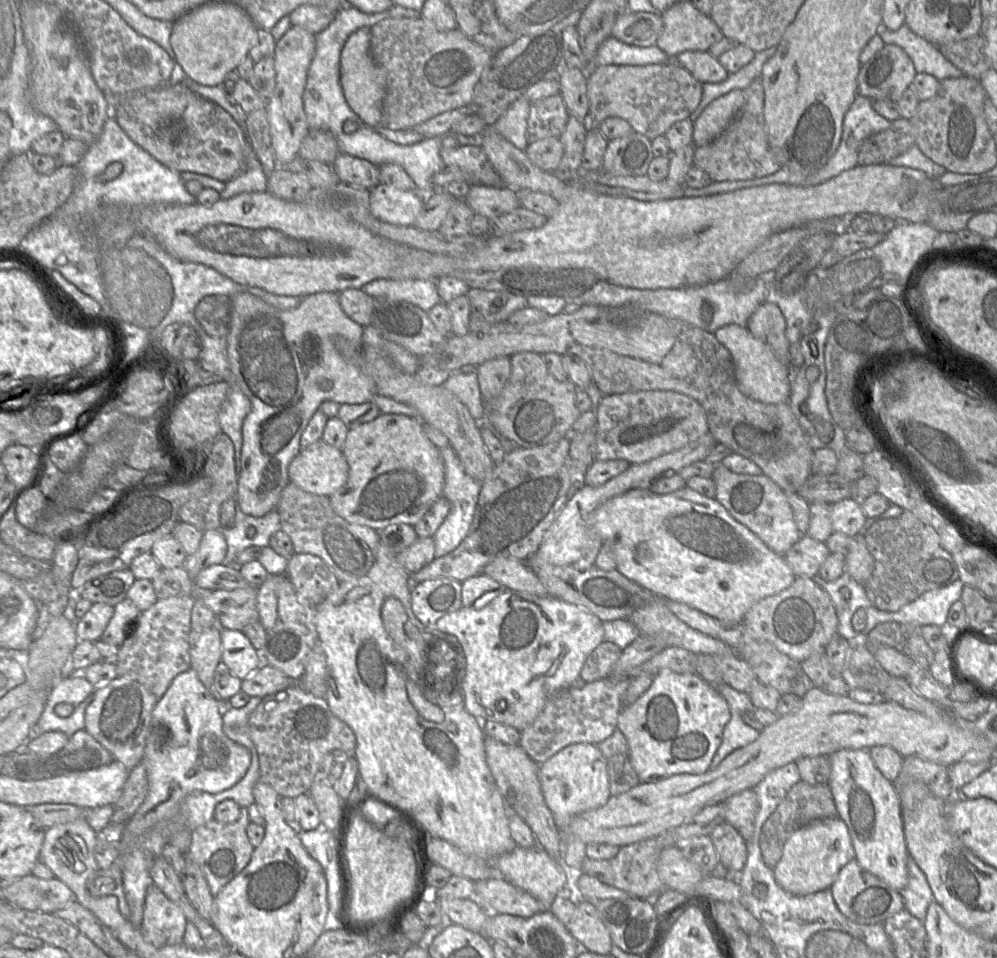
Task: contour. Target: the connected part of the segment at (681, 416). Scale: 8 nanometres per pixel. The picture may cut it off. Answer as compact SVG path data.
M646 390L603 396L596 409L595 460L626 460L640 464L683 448L705 435L708 430L704 408L693 398L672 390Z

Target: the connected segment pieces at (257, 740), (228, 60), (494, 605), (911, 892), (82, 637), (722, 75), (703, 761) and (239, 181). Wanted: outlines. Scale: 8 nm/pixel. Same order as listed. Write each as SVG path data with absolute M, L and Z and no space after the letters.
M296 684L277 694L262 698L250 715L247 727L249 738L254 743L259 757L260 780L271 786L281 797L295 799L301 794L308 794L322 759L327 753L342 750L347 758L355 757L356 737L352 729L331 712L325 698L316 697Z
M228 1L206 2L173 22L170 43L187 77L205 86L222 85L226 75L248 56L258 27L239 5Z
M510 589L504 590L490 603L480 609L462 606L459 610L439 618L434 627L447 635L455 637L461 644L465 667L465 676L462 681L461 690L464 695L465 709L481 722L495 721L514 727L520 732L535 721L544 709L547 701L556 693L570 687L583 688L586 685L586 682L580 678L580 672L583 665L592 651L605 641L603 622L591 612L553 596L546 595L540 597L525 592L516 592Z
M909 854L907 871L908 882L900 890L904 899L904 909L907 909L910 914L923 922L929 905L934 901L933 893L924 873Z
M93 603L89 611L75 623L79 641L100 640L114 614L114 607L106 603Z
M685 51L673 59L700 83L719 83L729 76L728 71L709 51Z
M662 670L654 676L650 687L632 705L621 709L617 729L627 739L629 760L639 780L649 783L679 774L699 775L707 772L722 743L723 731L729 720L729 705L715 686L695 673Z
M248 139L245 148L247 162L246 171L226 183L225 189L220 193L220 199L230 199L242 193L265 192L267 191L268 175Z

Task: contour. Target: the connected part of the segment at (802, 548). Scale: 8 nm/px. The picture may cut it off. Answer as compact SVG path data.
M803 534L786 552L784 558L796 577L813 578L818 574L829 554L830 551L825 542L817 541L808 534Z

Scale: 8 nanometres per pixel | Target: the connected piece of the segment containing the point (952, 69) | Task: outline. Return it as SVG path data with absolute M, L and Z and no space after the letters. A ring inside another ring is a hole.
M905 24L896 31L880 28L877 34L884 44L901 47L910 57L917 73L930 74L938 81L963 76L963 73L941 54L936 45L913 33Z

